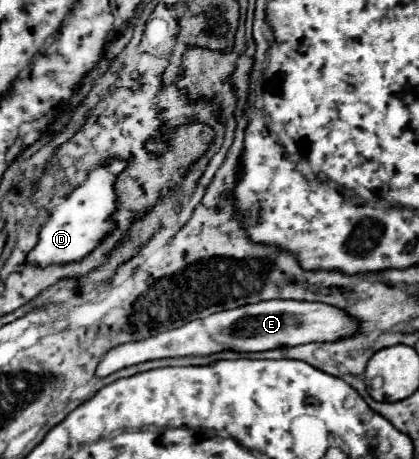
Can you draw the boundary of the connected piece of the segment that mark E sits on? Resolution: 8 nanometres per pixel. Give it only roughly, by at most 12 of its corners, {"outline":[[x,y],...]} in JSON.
{"outline":[[267,300],[115,346],[103,378],[157,358],[335,342],[357,330],[321,302]]}

